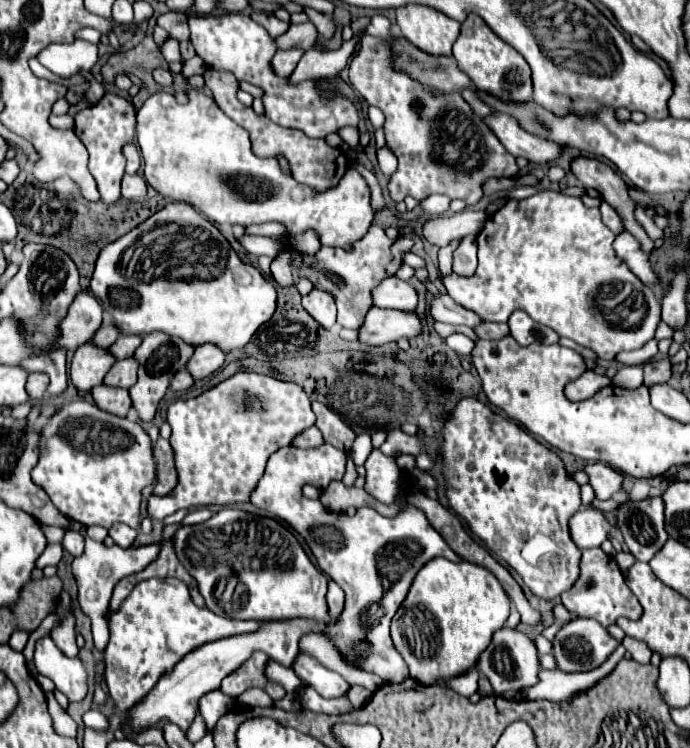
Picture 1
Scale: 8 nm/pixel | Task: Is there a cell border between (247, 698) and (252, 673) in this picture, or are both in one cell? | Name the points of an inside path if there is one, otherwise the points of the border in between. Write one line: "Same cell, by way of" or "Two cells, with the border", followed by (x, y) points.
Two cells, with the border (236, 699), (249, 688), (255, 687), (263, 689), (263, 691), (266, 691), (267, 695), (269, 695), (269, 697), (271, 697), (273, 701)

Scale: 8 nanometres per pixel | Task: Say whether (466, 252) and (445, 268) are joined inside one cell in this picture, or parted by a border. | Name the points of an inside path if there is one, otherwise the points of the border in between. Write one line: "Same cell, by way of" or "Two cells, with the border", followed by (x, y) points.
Two cells, with the border (452, 271), (453, 253), (454, 250), (459, 246), (459, 240)

